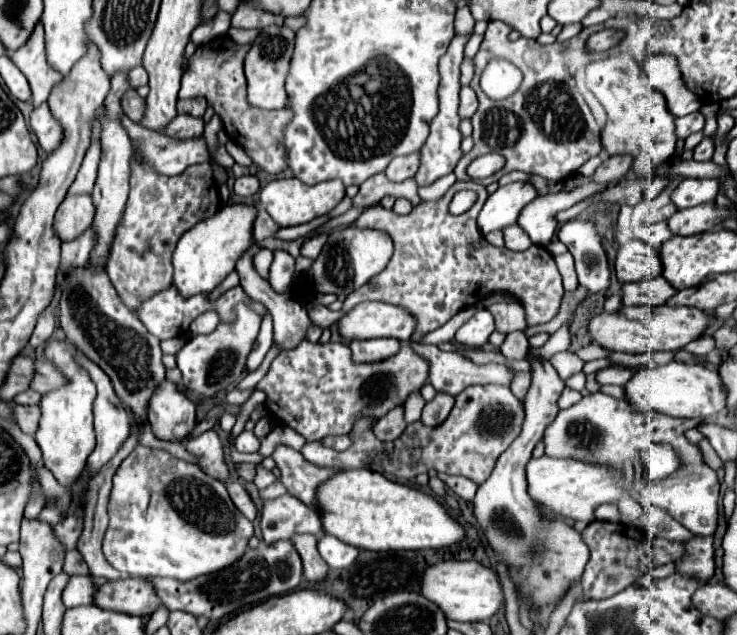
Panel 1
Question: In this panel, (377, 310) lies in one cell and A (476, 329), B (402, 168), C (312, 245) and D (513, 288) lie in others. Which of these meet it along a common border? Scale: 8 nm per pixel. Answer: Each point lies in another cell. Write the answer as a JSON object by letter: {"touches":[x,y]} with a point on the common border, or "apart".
{"A":"apart","B":"apart","C":"apart","D":{"touches":[391,305]}}

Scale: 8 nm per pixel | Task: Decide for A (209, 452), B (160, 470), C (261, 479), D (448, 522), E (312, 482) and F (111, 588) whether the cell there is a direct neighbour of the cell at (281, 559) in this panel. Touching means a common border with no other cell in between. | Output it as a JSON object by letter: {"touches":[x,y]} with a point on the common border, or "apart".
{"A":"apart","B":{"touches":[200,575]},"C":"apart","D":"apart","E":"apart","F":{"touches":[154,588]}}

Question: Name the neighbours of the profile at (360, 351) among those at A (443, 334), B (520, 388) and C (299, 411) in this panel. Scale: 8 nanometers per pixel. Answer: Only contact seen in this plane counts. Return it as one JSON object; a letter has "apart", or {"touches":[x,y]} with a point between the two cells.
{"A":"apart","B":"apart","C":{"touches":[370,362]}}

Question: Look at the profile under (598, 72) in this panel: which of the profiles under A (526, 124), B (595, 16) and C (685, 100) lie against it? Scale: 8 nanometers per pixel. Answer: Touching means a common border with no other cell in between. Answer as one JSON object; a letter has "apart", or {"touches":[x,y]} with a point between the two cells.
{"A":{"touches":[600,144]},"B":"apart","C":{"touches":[662,96]}}

